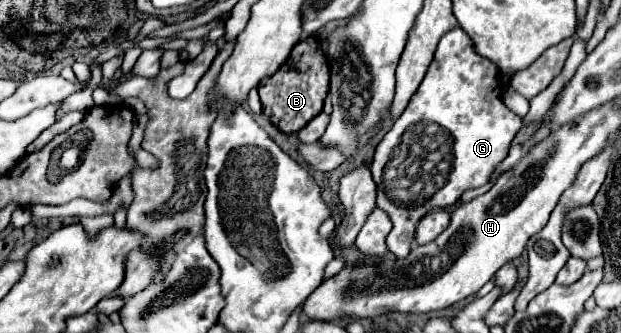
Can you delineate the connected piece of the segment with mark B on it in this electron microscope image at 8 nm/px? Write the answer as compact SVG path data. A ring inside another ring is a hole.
M307 37L299 41L289 59L281 65L273 79L265 79L259 87L263 113L285 133L295 133L305 127L323 109L323 101L329 91L329 61L321 51L321 41L317 37Z

